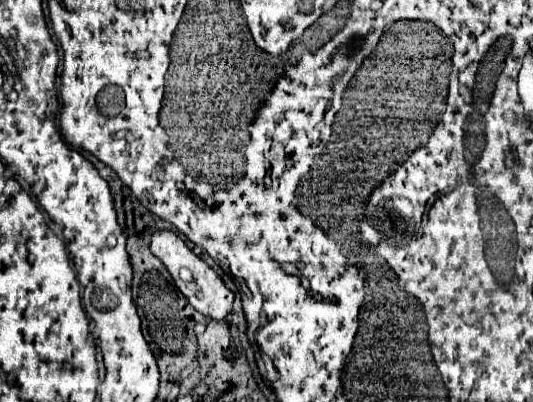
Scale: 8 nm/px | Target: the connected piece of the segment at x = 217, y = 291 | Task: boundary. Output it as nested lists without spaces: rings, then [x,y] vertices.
[[[159,230],[151,236],[151,252],[165,264],[165,268],[169,270],[175,286],[179,288],[179,292],[187,298],[187,302],[201,314],[213,318],[213,320],[223,320],[227,316],[227,312],[231,310],[233,304],[233,292],[223,284],[223,280],[215,274],[215,270],[211,270],[199,256],[195,256],[189,246],[171,230]]]

